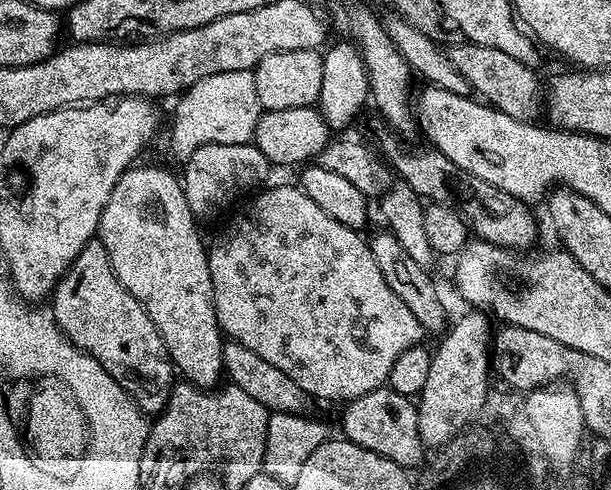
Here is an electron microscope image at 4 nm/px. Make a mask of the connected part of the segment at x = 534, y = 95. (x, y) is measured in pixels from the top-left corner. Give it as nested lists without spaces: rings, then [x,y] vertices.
[[[467,40],[455,43],[447,51],[448,59],[462,72],[465,83],[477,90],[475,93],[487,105],[495,106],[506,116],[514,120],[531,122],[542,114],[542,82],[536,79],[536,70],[531,66],[514,60],[514,56],[500,51],[498,48],[486,48],[482,44],[474,44]]]

